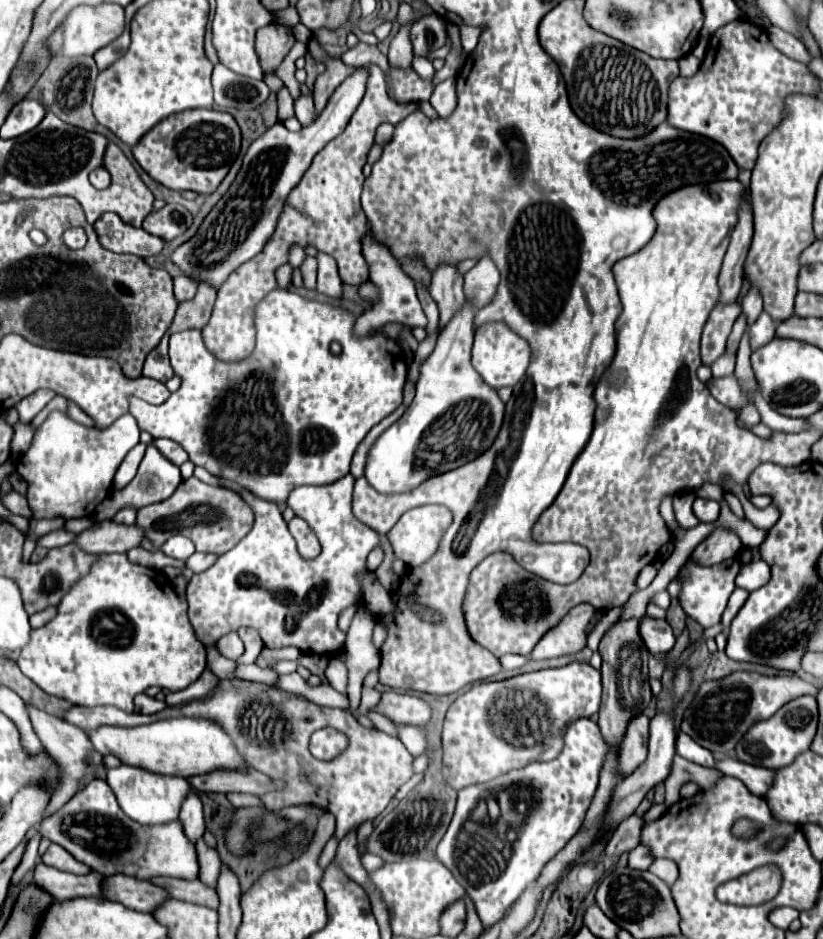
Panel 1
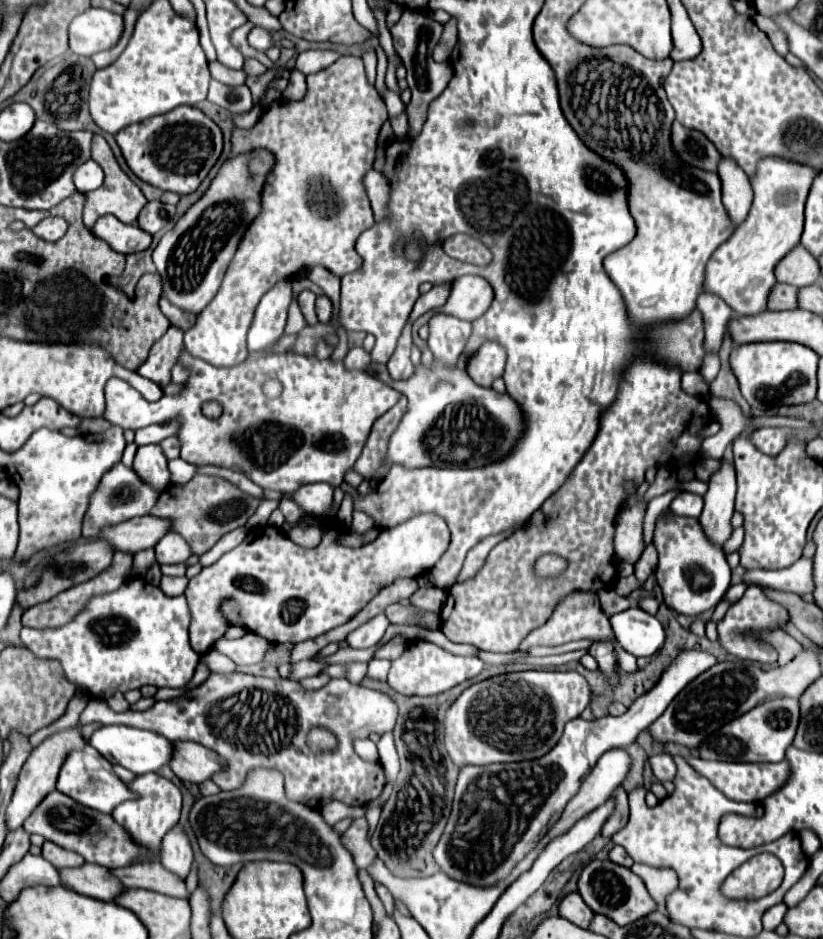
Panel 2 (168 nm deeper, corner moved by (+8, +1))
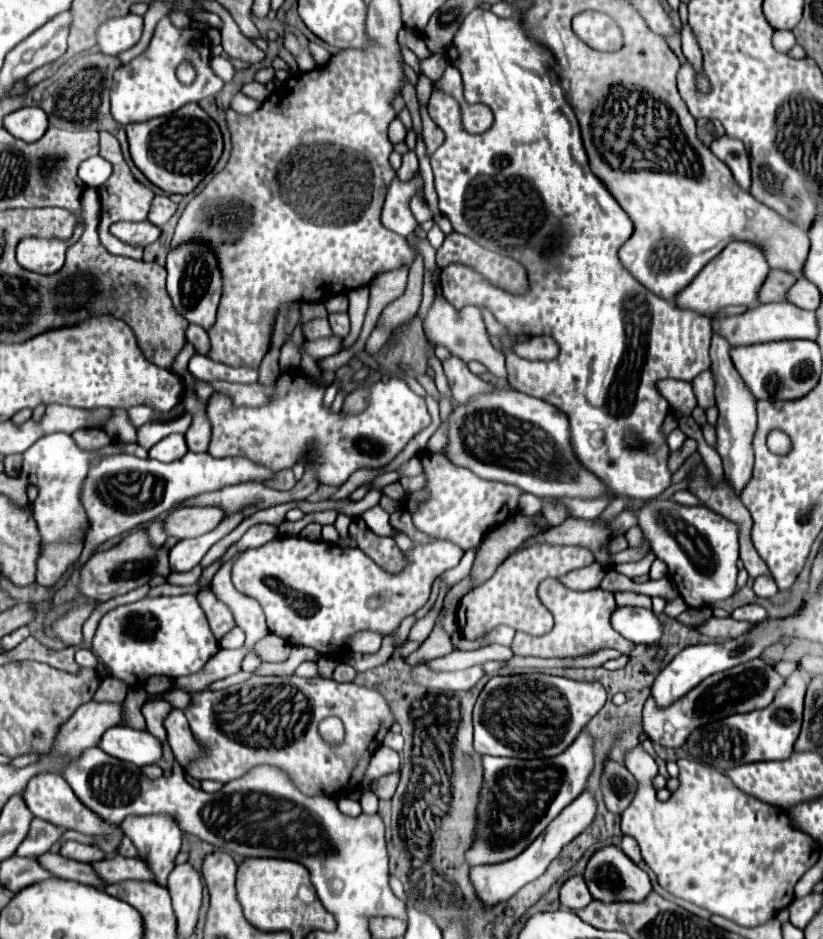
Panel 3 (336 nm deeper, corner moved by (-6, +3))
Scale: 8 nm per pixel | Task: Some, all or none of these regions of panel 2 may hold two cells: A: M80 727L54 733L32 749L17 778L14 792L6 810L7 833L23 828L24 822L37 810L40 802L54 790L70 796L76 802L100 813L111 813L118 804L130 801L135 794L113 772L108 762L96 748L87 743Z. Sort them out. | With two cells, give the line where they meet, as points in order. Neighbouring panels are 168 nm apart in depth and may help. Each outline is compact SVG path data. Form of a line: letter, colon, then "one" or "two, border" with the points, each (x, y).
A: two, border (87, 743), (80, 748), (72, 749), (63, 759), (56, 778), (55, 787), (57, 789)

